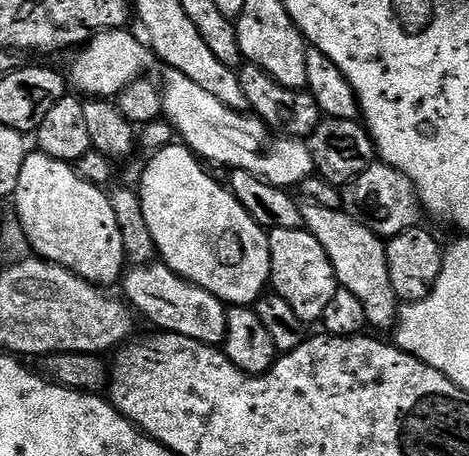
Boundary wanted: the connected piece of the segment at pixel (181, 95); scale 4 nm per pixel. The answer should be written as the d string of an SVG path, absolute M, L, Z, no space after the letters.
M170 69L164 72L161 78L163 115L170 123L172 132L178 138L180 135L183 138L180 140L200 160L208 164L220 163L218 166L223 169L245 169L266 183L284 189L298 188L299 184L315 175L313 157L304 140L276 135L254 115L221 105L217 97L212 97L210 93L205 93L205 89L201 89L201 85L189 81L185 73Z

